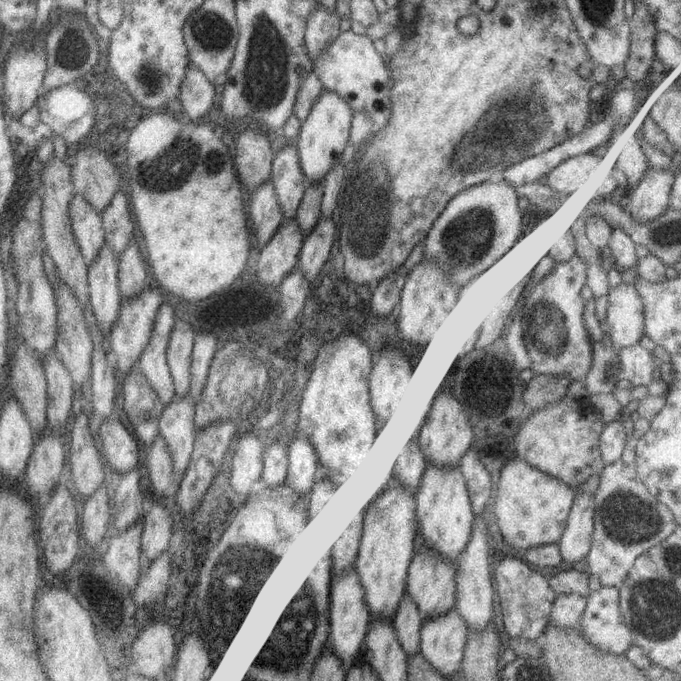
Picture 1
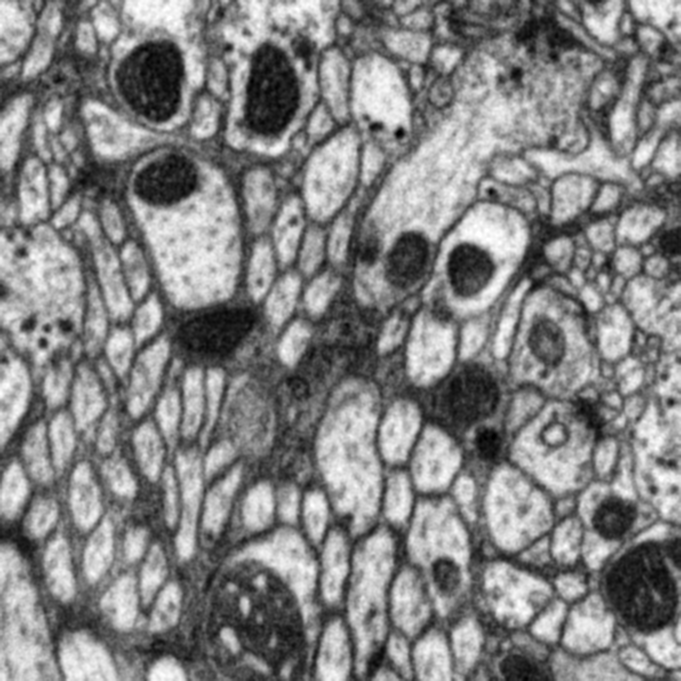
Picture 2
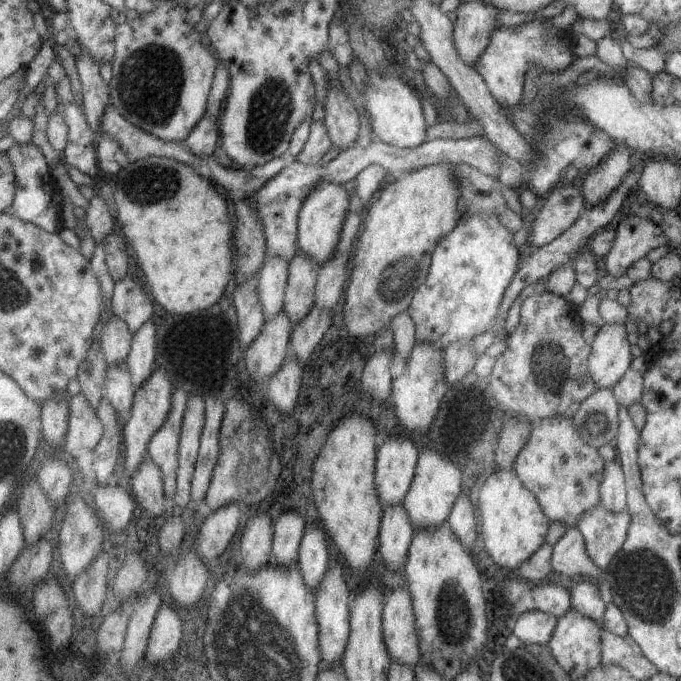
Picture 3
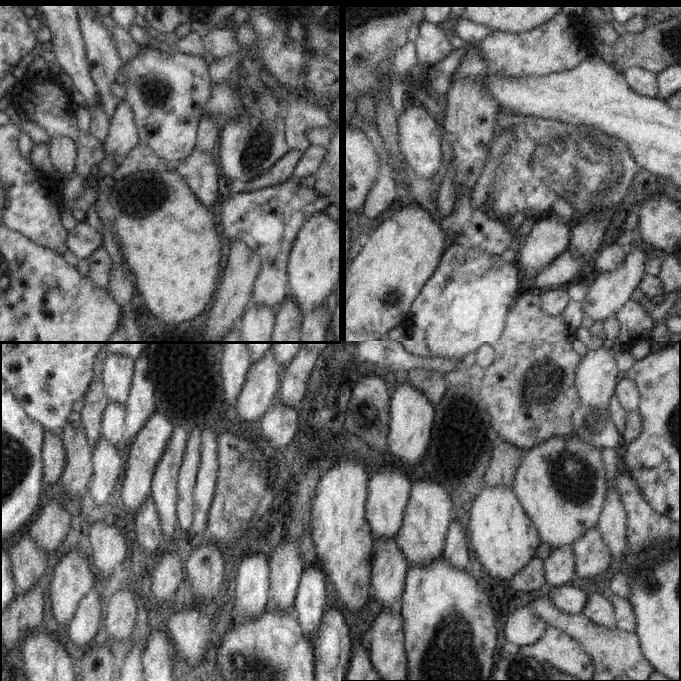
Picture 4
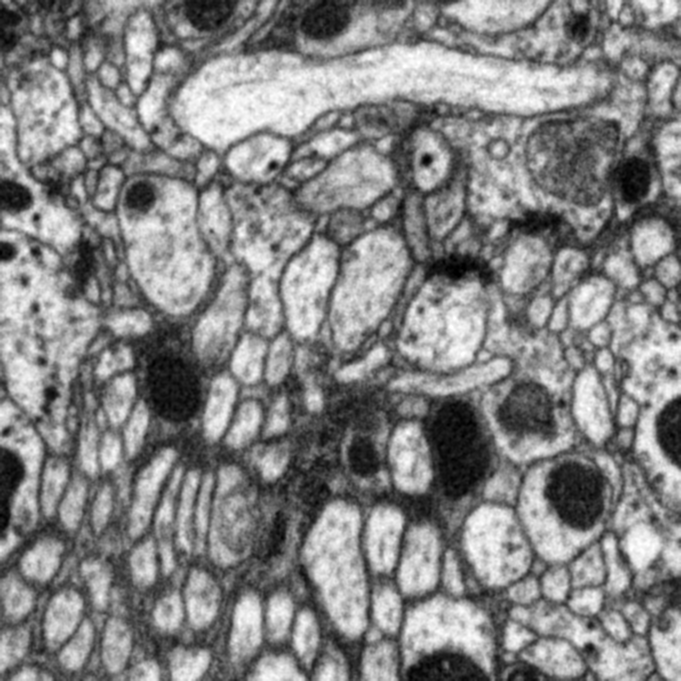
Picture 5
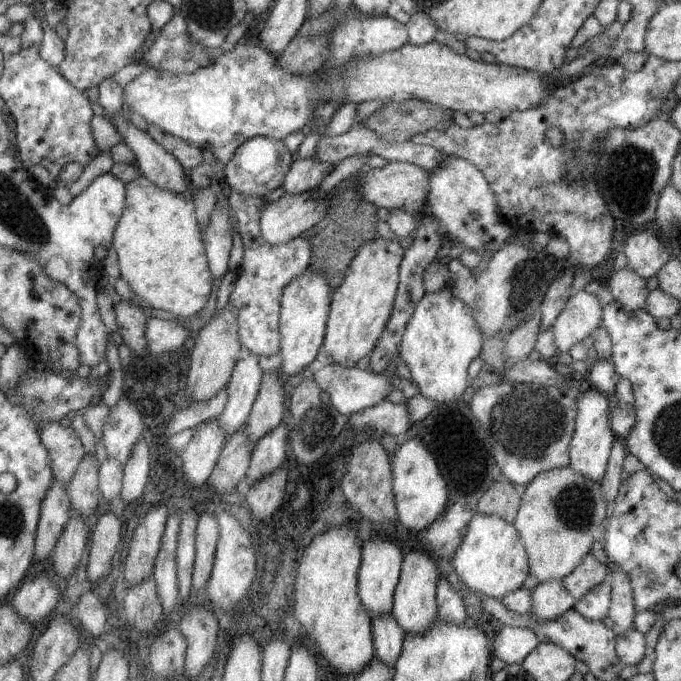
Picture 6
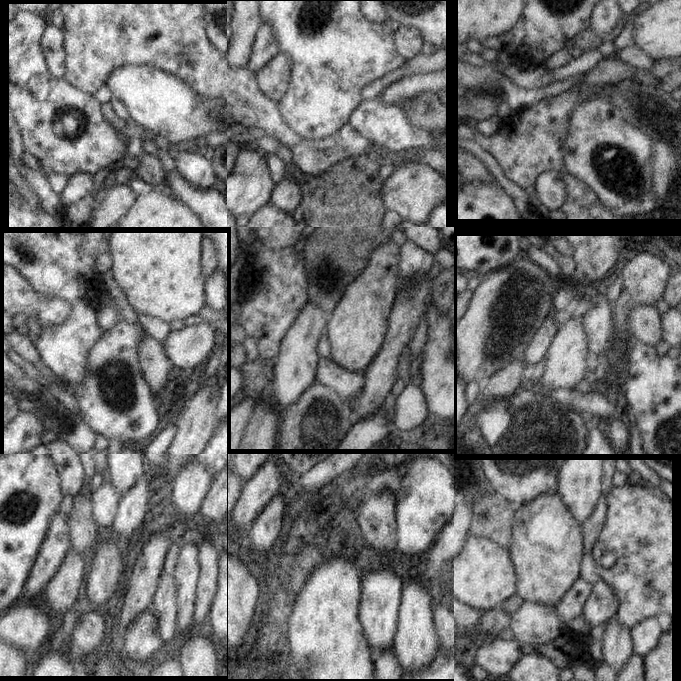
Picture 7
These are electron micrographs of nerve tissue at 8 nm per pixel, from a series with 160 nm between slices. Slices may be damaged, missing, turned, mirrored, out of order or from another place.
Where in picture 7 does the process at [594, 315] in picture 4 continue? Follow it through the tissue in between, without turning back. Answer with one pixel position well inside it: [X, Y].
[566, 359]

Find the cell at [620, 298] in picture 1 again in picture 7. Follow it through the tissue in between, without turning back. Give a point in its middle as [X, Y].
[580, 481]

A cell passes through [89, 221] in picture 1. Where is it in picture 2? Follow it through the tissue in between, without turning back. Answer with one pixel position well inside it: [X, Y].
[119, 309]

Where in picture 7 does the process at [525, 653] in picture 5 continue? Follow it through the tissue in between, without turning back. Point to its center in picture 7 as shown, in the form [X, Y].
[537, 677]

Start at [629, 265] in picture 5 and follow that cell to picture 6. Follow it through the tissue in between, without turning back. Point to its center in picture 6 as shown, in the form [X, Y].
[626, 287]

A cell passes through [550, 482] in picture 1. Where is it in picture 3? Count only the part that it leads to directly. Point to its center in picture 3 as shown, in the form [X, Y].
[514, 528]

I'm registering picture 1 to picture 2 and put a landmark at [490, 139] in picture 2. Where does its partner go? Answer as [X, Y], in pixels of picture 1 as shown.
[479, 131]

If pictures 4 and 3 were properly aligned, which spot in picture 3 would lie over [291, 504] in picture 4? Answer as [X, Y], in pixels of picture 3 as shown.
[290, 501]

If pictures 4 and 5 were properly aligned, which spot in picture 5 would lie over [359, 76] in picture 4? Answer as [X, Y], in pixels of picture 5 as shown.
[354, 69]

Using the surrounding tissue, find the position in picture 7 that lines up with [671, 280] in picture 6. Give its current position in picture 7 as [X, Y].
[673, 289]

